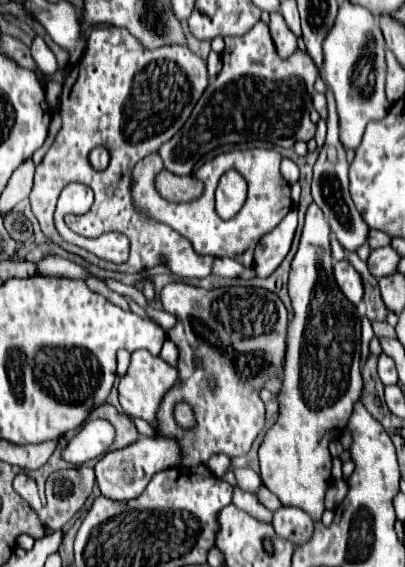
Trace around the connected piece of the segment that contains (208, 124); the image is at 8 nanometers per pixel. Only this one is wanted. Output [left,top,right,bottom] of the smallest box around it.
[158,20,320,174]

